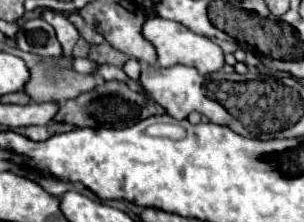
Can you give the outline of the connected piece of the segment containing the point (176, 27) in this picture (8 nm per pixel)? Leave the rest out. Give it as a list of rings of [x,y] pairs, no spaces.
[[[152,17],[144,23],[142,27],[144,37],[156,47],[158,51],[158,65],[160,67],[174,67],[174,65],[192,65],[196,67],[202,75],[210,75],[214,71],[220,71],[224,67],[224,51],[220,45],[216,45],[212,39],[202,37],[186,29],[184,25],[176,21],[168,21],[162,17]]]

